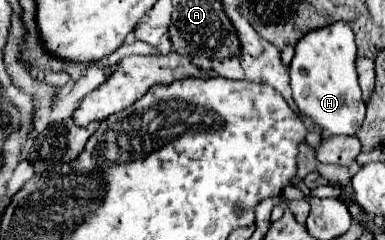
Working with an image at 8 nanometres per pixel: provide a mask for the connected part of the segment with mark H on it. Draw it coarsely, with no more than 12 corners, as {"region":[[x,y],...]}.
{"region":[[342,20],[296,44],[290,86],[328,134],[364,122],[354,32]]}

